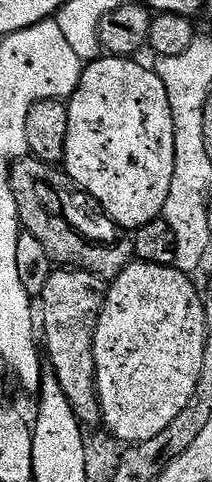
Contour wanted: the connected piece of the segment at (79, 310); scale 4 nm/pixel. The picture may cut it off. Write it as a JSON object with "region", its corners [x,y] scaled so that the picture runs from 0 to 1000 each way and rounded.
{"region":[[[259,558],[241,575],[222,575],[222,595],[184,616],[184,670],[212,676],[203,728],[226,759],[259,774],[278,799],[297,799],[316,832],[335,832],[335,849],[392,882],[476,878],[439,710],[500,602],[505,587],[481,573],[434,571],[420,562]]]}

